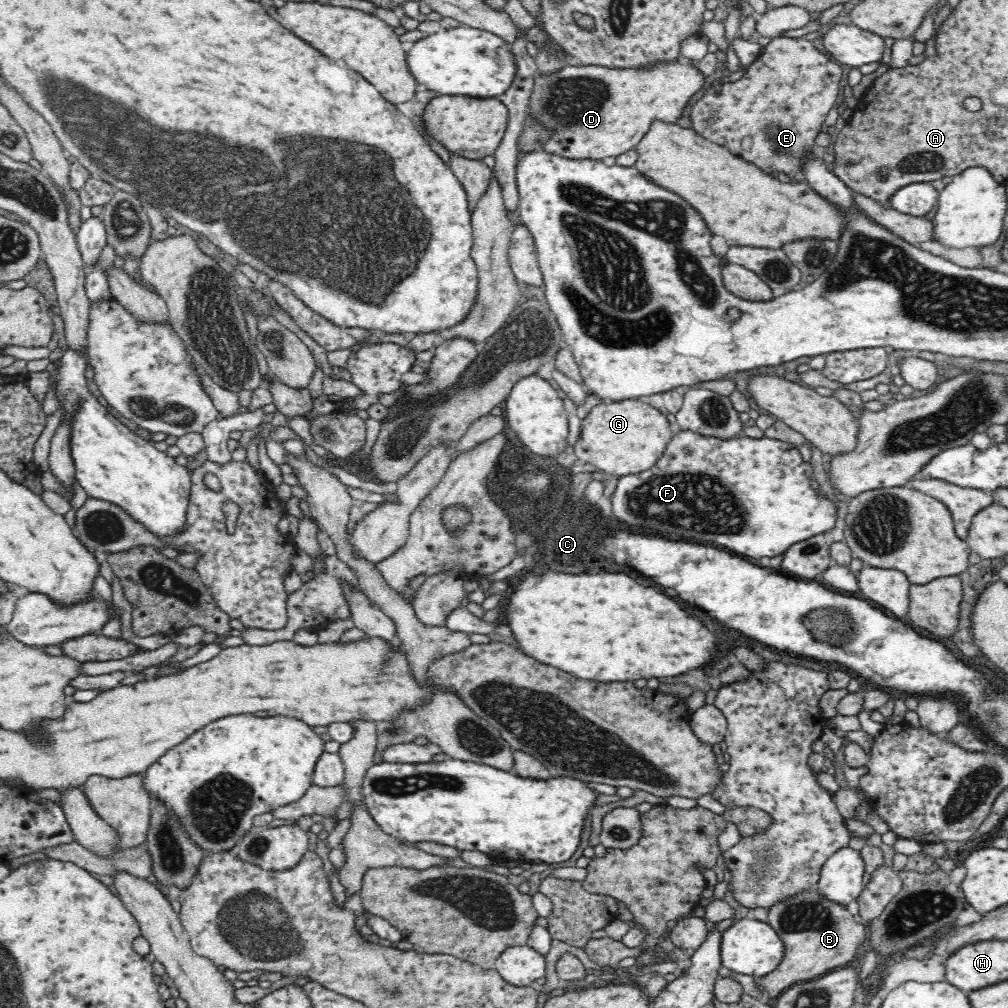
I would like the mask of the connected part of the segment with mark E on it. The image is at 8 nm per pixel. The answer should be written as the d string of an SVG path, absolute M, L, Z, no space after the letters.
M774 37L737 81L714 84L692 110L693 129L760 169L802 178L803 157L812 151L826 115L840 94L842 66L804 37Z

